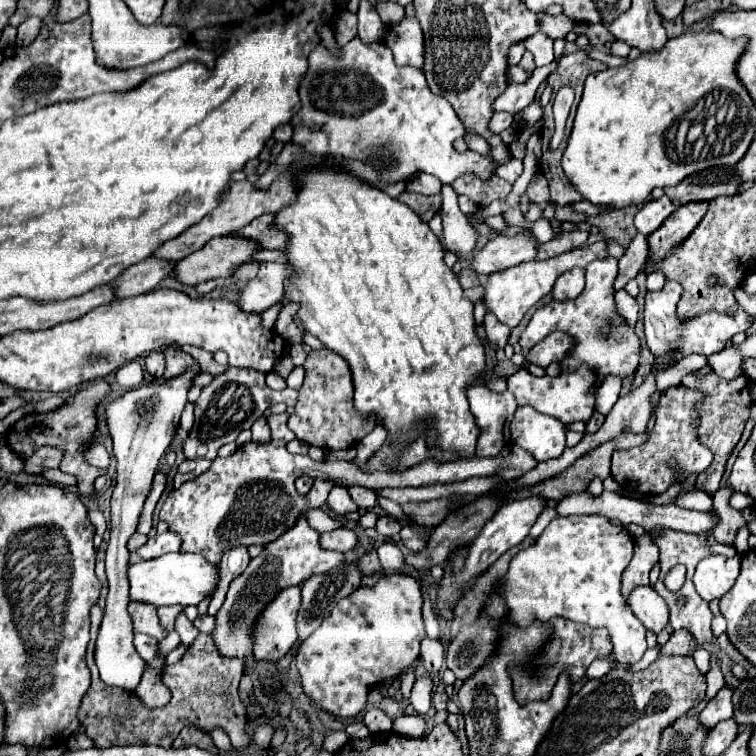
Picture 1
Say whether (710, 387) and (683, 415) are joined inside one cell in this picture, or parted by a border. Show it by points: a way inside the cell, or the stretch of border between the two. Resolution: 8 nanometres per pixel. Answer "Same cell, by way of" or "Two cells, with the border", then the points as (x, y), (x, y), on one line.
Two cells, with the border (685, 386), (685, 388), (699, 391), (702, 394), (702, 400), (698, 401), (694, 407), (694, 411), (698, 413), (696, 431)

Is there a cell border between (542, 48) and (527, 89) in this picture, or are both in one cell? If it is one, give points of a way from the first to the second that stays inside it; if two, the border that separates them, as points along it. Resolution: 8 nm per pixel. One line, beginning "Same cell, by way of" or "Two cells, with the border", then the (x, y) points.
Two cells, with the border (537, 67), (547, 66), (547, 64), (550, 64), (554, 59), (556, 59)

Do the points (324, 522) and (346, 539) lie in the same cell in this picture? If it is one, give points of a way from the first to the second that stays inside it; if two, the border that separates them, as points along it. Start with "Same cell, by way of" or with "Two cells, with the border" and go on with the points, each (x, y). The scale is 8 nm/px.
Two cells, with the border (321, 533), (332, 532), (333, 530), (338, 530), (339, 528), (345, 526)

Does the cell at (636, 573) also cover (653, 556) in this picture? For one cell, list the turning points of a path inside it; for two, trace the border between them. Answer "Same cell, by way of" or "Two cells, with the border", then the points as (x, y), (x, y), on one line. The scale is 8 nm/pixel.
Same cell, by way of (635, 571)

